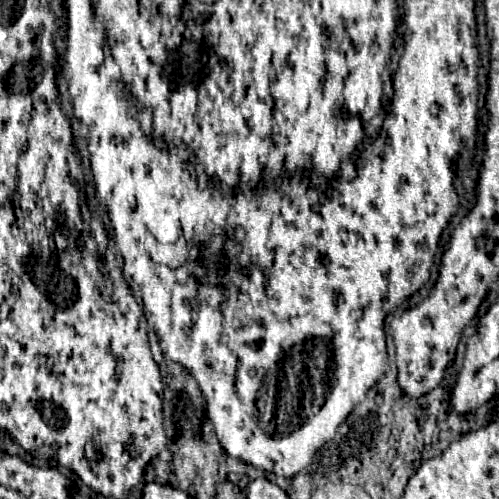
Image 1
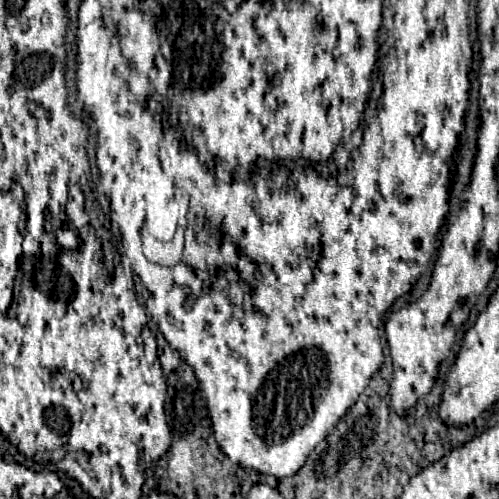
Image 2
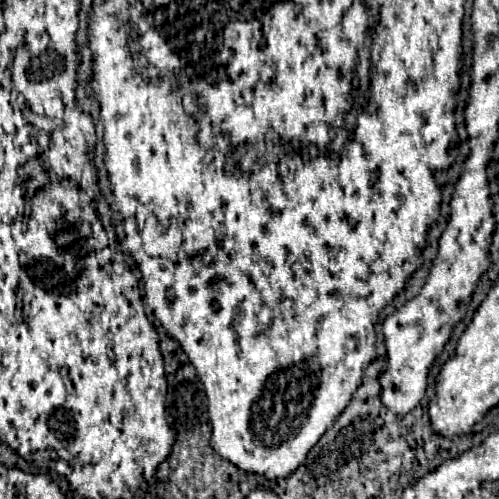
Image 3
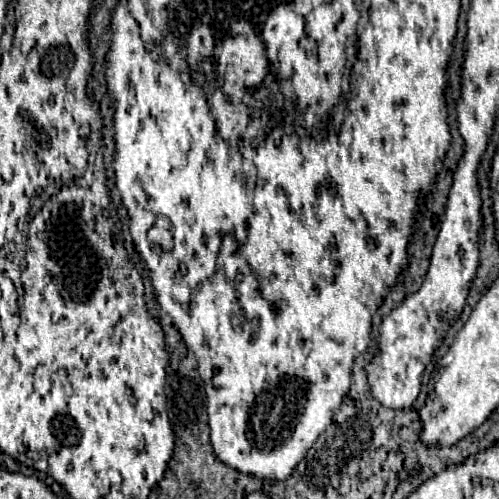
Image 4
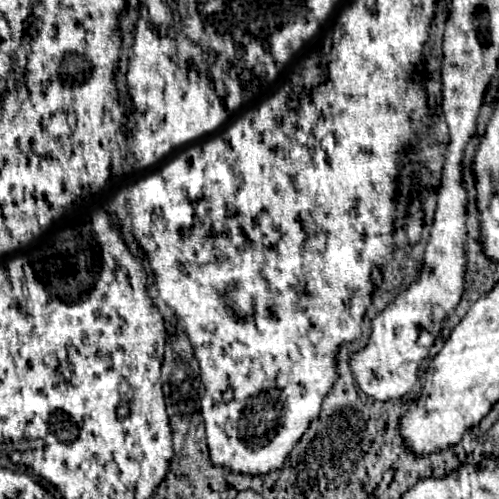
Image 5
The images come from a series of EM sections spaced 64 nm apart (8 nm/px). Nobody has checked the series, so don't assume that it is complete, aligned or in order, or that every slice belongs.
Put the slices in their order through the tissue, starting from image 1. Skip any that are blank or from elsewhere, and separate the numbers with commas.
1, 2, 3, 4, 5

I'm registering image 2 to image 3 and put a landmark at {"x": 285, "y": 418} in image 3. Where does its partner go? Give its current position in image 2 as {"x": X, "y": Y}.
{"x": 285, "y": 418}

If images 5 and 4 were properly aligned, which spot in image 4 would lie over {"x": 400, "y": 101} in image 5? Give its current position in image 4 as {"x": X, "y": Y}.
{"x": 411, "y": 115}

